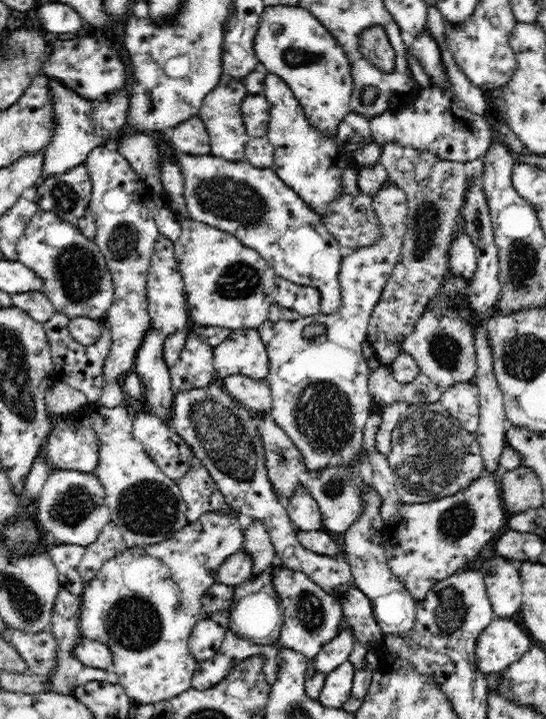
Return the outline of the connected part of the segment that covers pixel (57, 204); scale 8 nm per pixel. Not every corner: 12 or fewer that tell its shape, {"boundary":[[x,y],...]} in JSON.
{"boundary":[[85,164],[46,178],[35,189],[39,210],[98,231]]}

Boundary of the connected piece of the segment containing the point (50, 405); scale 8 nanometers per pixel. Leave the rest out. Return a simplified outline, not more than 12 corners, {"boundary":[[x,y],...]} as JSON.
{"boundary":[[59,380],[45,403],[55,417],[78,413],[89,402],[83,392]]}

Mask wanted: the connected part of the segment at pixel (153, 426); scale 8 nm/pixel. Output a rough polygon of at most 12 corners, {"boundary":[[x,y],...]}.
{"boundary":[[138,414],[134,438],[172,480],[200,462],[162,419]]}

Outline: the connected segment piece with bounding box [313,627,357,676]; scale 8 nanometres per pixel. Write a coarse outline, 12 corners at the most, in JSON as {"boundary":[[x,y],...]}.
{"boundary":[[340,629],[317,656],[315,670],[326,676],[348,661],[357,639]]}

